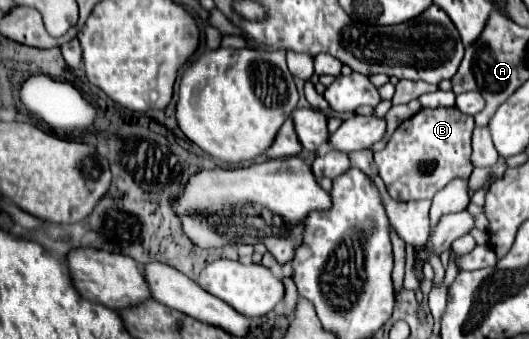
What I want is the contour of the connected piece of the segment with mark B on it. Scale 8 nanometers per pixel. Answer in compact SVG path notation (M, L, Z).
M421 108L415 116L403 120L391 134L387 146L375 152L379 176L385 182L391 198L433 200L433 196L455 178L469 178L471 162L471 132L473 116L457 112L457 108Z

